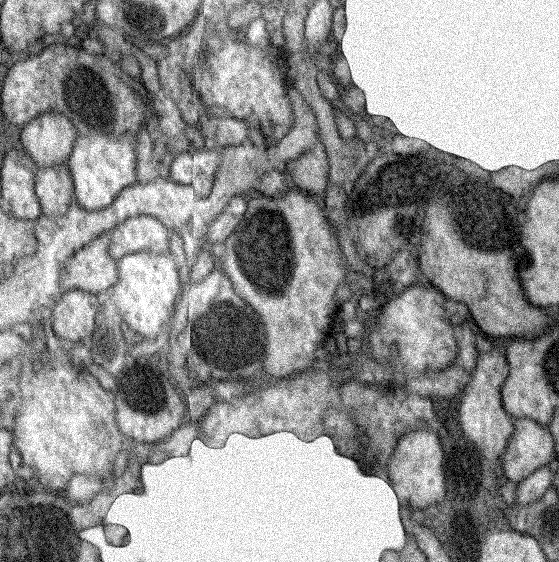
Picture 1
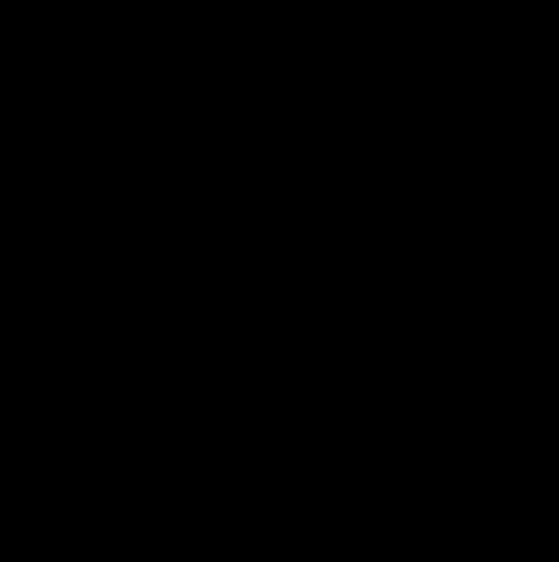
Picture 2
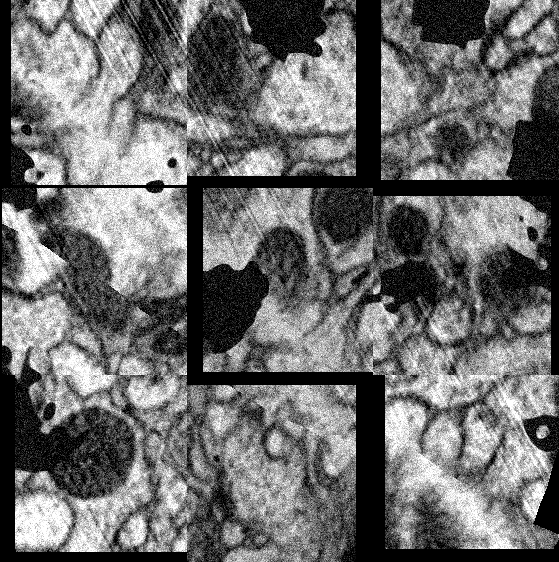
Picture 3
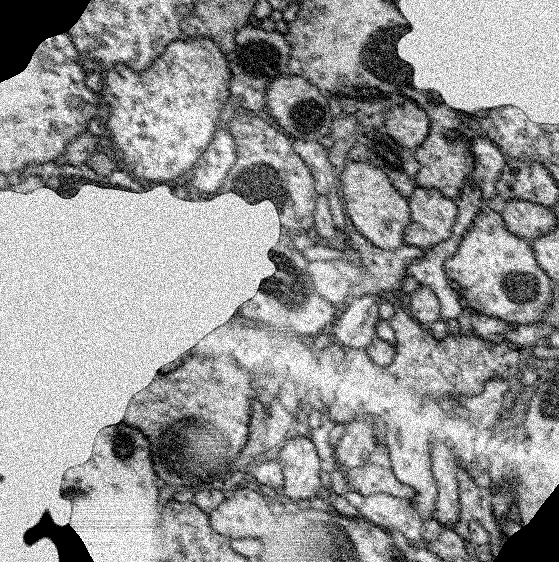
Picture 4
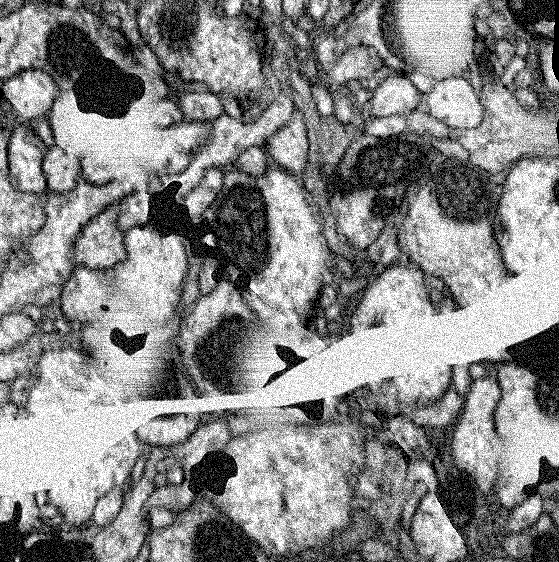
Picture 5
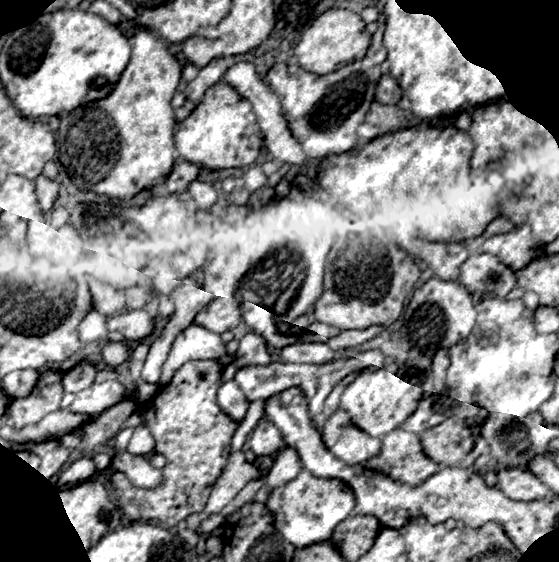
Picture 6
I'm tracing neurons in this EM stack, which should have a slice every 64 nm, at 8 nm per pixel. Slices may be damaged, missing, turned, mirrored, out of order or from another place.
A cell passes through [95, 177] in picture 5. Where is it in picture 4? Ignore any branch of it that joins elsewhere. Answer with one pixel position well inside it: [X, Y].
[495, 270]

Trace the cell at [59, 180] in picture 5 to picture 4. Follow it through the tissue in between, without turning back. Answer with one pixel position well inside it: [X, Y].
[531, 220]

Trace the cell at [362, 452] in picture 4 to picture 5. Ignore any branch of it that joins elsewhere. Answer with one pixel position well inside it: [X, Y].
[359, 62]

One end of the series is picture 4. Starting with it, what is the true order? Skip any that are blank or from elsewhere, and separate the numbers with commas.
4, 3, 6, 1, 5

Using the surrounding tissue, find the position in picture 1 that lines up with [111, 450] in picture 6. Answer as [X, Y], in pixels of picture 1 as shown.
[267, 6]

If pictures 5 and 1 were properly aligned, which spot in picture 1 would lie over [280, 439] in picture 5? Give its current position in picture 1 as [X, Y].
[263, 400]

